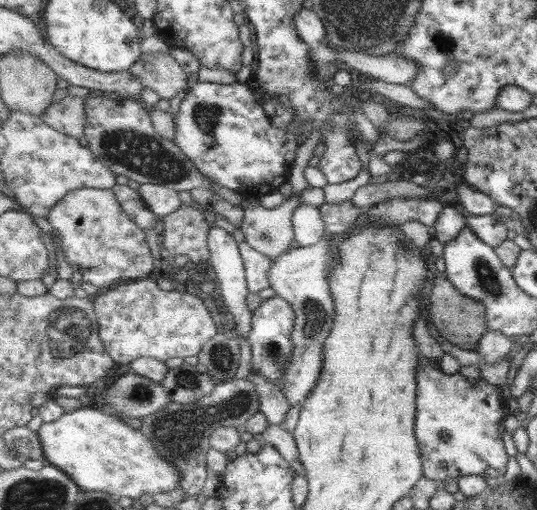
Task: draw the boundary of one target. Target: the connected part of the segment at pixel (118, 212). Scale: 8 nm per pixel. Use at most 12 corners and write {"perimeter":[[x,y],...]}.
{"perimeter":[[113,189],[67,193],[47,218],[98,288],[153,274]]}

